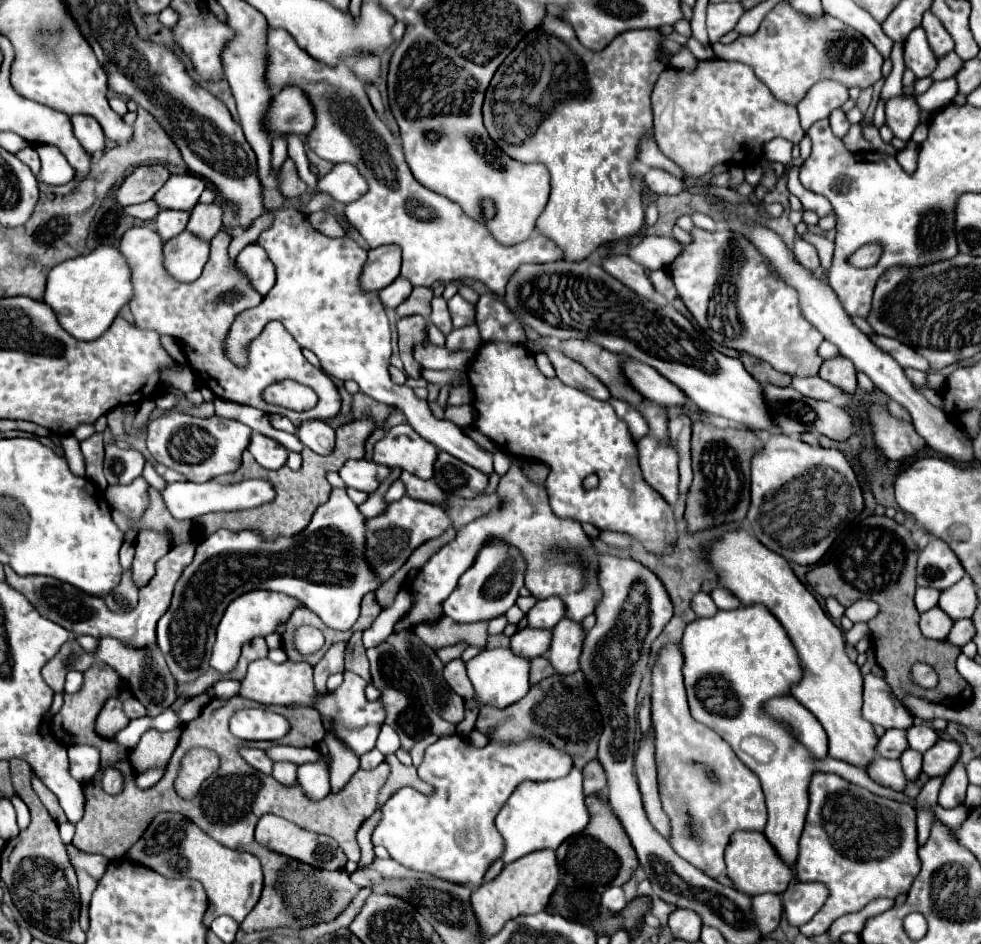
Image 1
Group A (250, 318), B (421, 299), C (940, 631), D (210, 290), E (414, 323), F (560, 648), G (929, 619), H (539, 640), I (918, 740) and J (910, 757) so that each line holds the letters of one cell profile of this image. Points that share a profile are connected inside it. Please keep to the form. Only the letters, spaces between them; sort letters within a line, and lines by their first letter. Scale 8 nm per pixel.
A
B
C G
D
E
F
H
I
J

